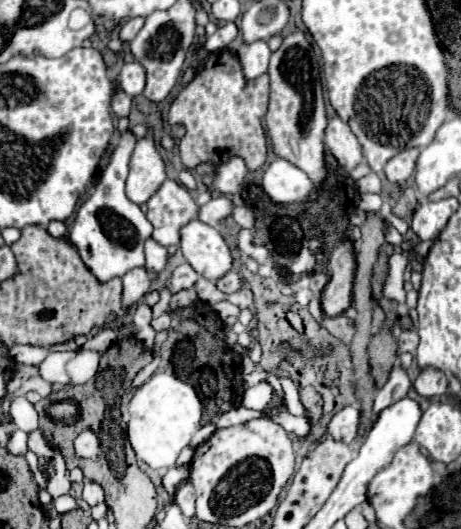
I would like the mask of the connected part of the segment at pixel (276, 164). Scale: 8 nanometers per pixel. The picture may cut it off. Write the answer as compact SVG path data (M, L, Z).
M275 158L265 168L261 186L271 200L279 204L293 204L293 202L303 202L307 198L307 194L313 188L313 182L307 178L305 172L295 168L291 162Z

